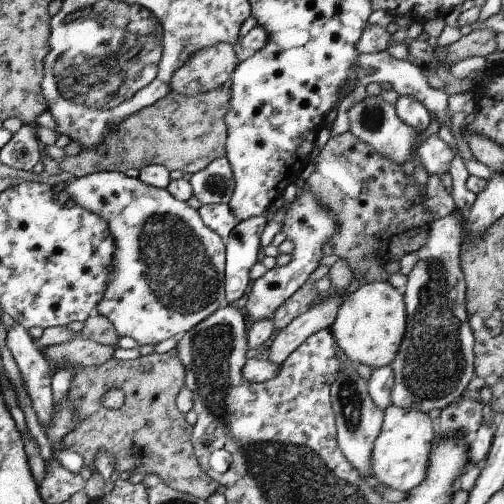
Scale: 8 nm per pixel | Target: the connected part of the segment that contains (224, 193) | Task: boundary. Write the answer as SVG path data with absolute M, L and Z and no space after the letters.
M225 157L213 159L188 180L193 197L202 205L229 202L233 194L233 176Z

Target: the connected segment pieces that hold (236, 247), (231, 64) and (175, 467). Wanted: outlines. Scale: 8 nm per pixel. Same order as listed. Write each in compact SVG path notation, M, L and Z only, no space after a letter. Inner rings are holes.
M264 215L239 221L224 241L224 293L226 304L243 296L249 284L249 270L260 260L259 236L266 224Z
M227 43L214 44L211 48L201 48L185 60L181 68L177 68L171 75L169 86L171 91L175 91L181 96L195 96L204 92L219 88L226 84L229 75L237 66L237 54L235 54L235 45Z
M172 348L166 353L141 356L133 360L117 360L109 358L103 364L97 366L84 367L77 365L77 372L73 372L73 378L66 394L69 404L75 410L75 420L77 426L63 438L63 447L69 452L76 452L81 455L85 466L91 471L93 468L93 458L97 452L107 452L115 458L113 471L140 474L155 474L171 489L180 493L185 493L200 499L206 499L217 490L215 479L209 478L197 464L190 436L192 426L185 421L184 414L179 412L175 406L175 398L179 390L184 386L183 363L177 358L177 350ZM113 388L123 390L124 400L120 408L103 408L101 396Z

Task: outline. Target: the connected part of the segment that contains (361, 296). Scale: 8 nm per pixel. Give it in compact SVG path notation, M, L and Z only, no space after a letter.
M370 282L359 286L342 298L330 332L335 343L351 362L365 364L371 369L383 368L395 358L405 328L403 295L390 283Z

